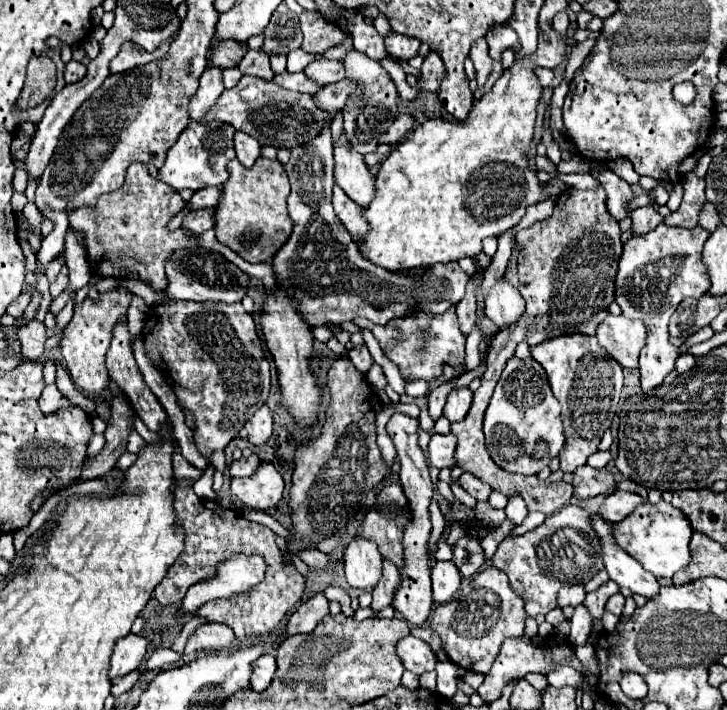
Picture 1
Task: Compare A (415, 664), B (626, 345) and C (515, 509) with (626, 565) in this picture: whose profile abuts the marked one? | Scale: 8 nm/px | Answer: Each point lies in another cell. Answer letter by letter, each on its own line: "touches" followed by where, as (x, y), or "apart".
A: apart
B: apart
C: apart

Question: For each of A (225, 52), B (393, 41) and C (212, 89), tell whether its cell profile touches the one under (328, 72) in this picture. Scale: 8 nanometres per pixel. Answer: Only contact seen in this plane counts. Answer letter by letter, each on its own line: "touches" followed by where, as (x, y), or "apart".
A: apart
B: apart
C: apart

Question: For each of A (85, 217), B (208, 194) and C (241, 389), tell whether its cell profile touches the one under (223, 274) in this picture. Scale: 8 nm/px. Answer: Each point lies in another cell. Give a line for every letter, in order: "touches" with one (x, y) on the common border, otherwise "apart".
A: touches (168, 258)
B: apart
C: touches (207, 300)

